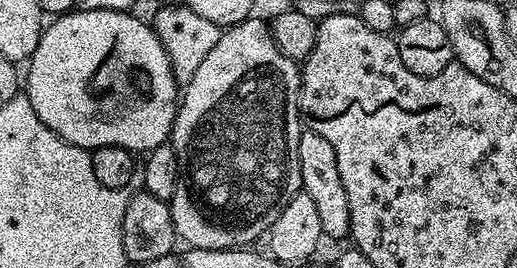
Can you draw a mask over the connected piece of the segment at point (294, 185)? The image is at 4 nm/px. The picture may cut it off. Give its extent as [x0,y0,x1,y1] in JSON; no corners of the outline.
[169,18,303,250]

